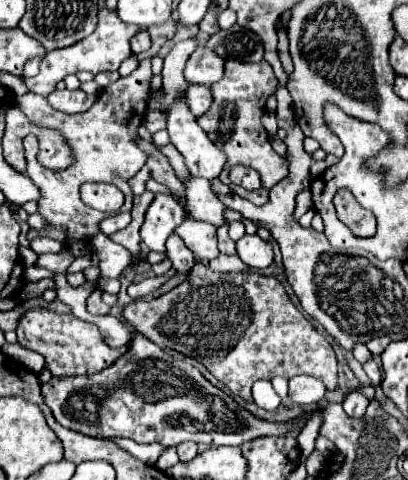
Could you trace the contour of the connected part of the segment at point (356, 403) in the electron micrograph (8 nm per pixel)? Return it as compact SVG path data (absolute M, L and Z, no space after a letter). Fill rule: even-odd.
M354 392L354 394L348 394L346 400L344 400L344 412L350 416L350 418L362 418L364 416L364 410L368 406L368 398L360 392Z

